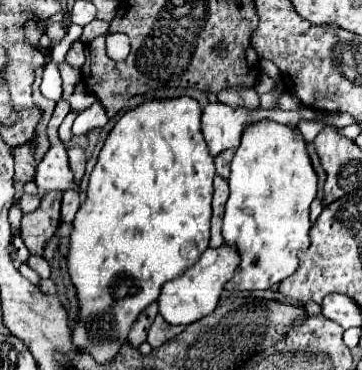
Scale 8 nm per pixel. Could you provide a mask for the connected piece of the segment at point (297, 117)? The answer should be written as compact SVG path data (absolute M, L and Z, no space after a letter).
M209 103L205 109L203 109L203 115L201 115L201 131L203 131L203 137L205 137L205 143L209 147L209 155L215 157L219 155L221 151L225 149L233 149L239 145L239 139L241 139L241 133L243 133L243 125L251 123L251 121L261 121L262 119L268 119L280 124L289 126L298 126L302 121L315 121L315 111L308 107L301 108L297 111L282 111L279 109L259 109L259 111L249 111L249 109L231 109L223 103Z

